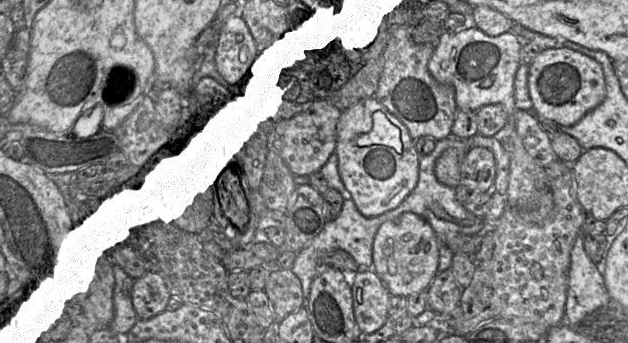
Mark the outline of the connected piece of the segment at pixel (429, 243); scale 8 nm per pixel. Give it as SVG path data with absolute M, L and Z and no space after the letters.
M403 212L385 221L376 232L372 249L372 268L390 295L408 297L427 290L438 273L439 240L431 225L413 212Z

